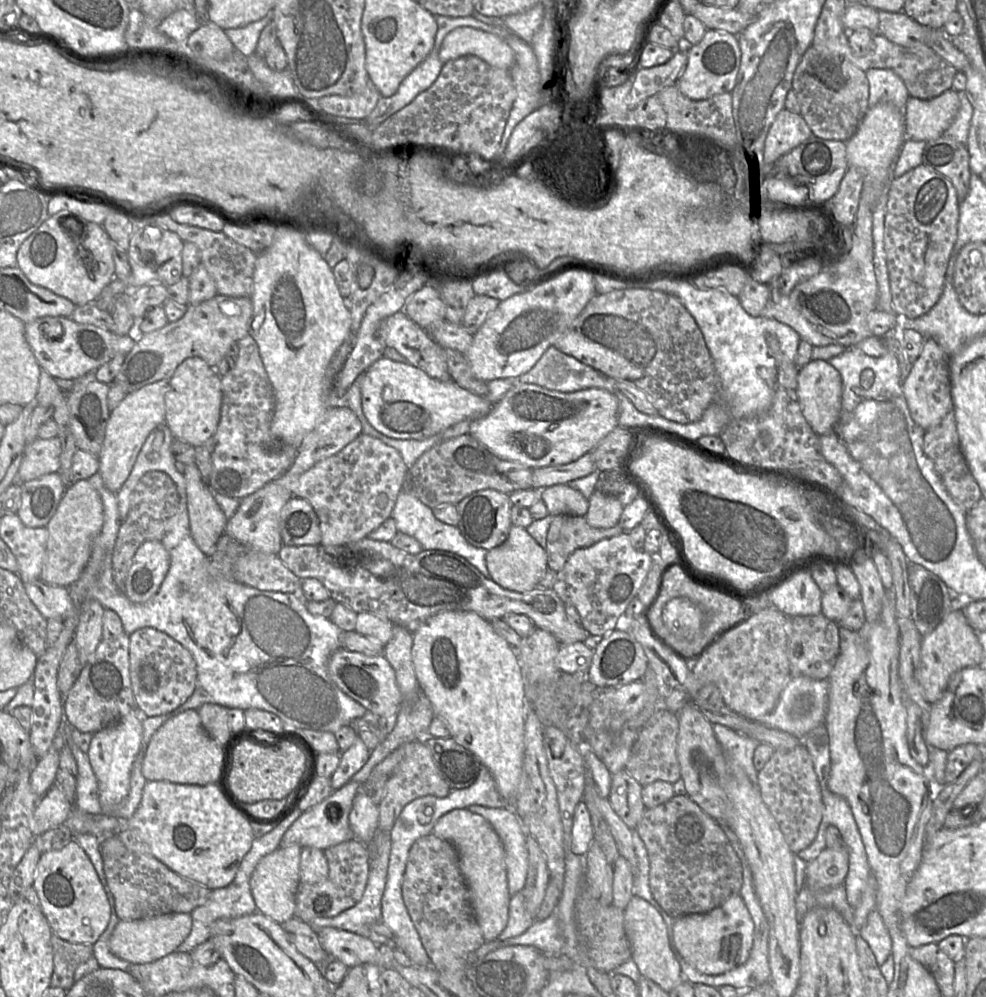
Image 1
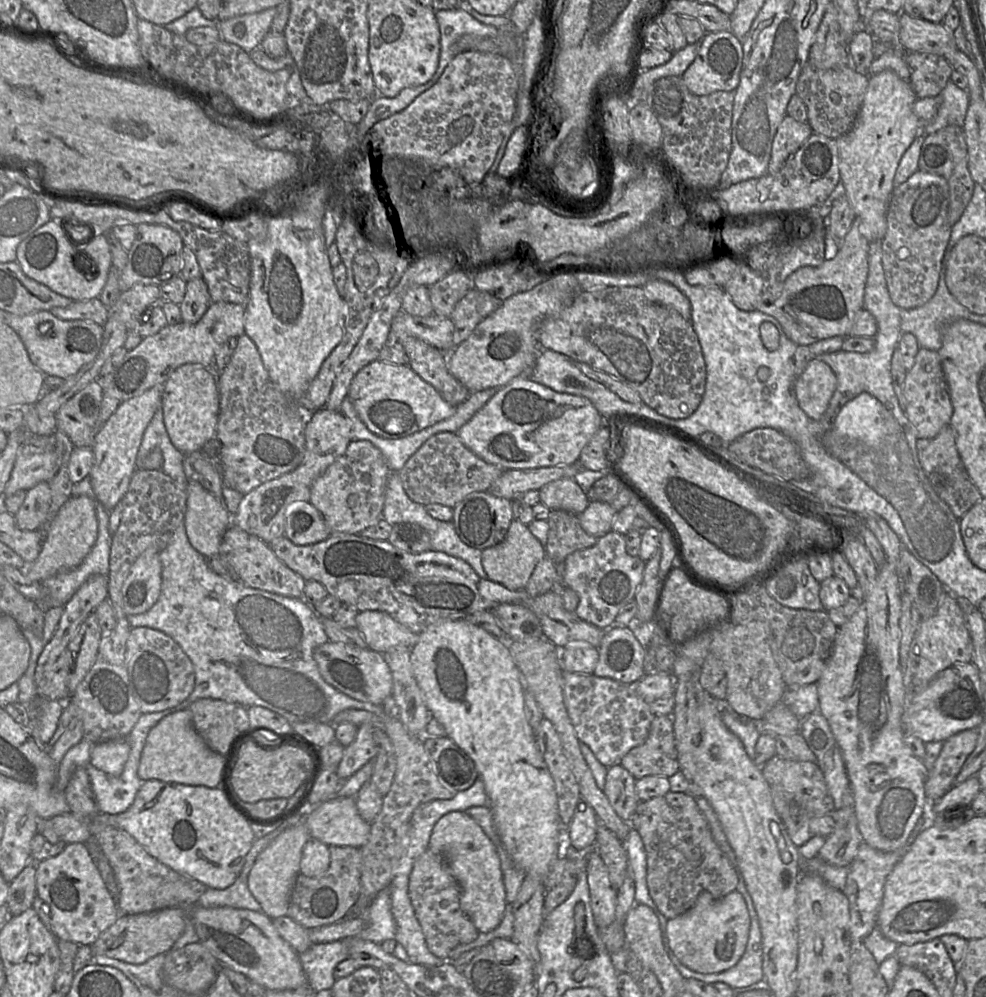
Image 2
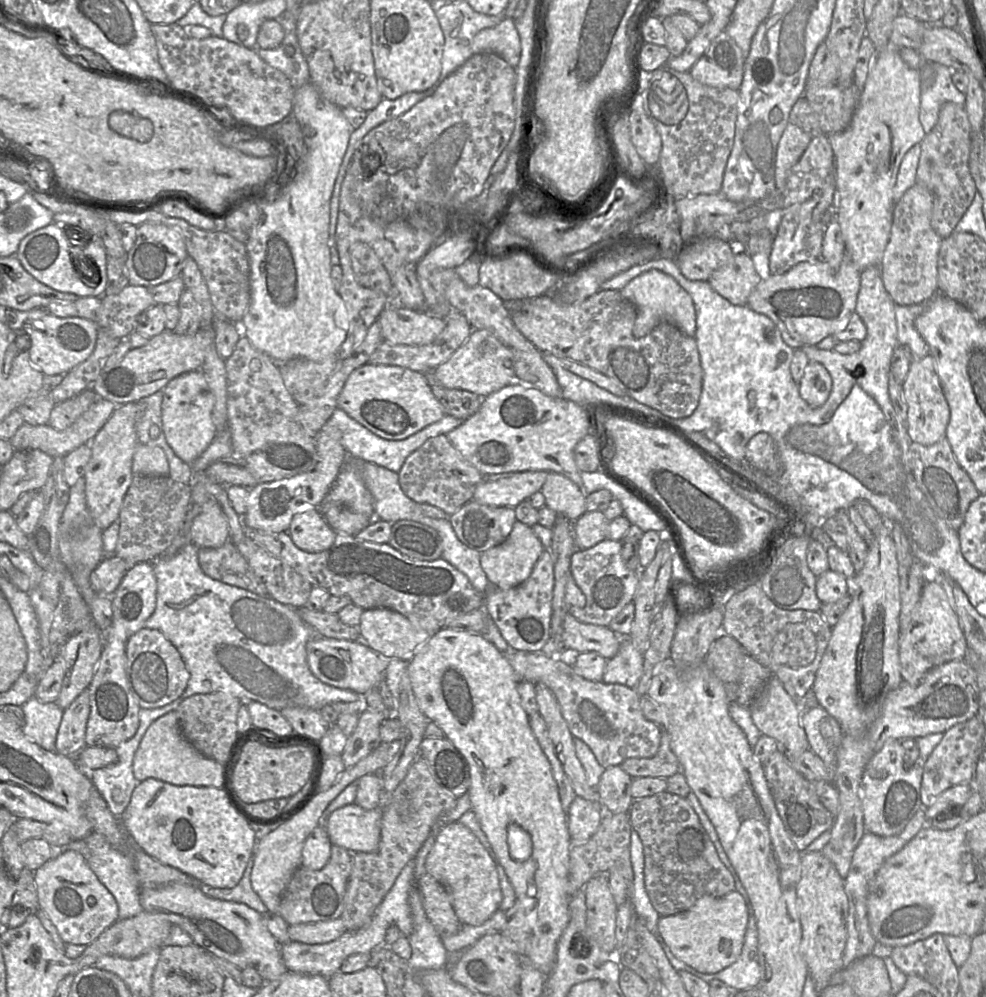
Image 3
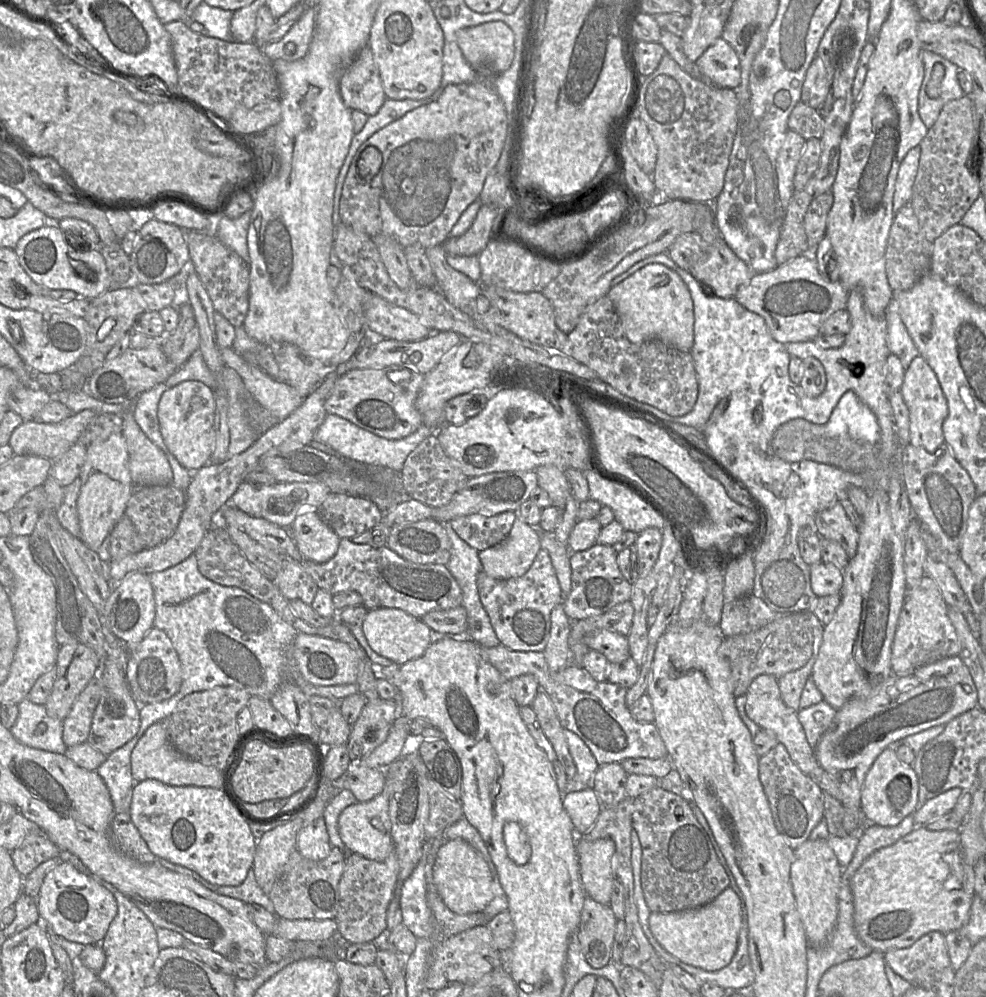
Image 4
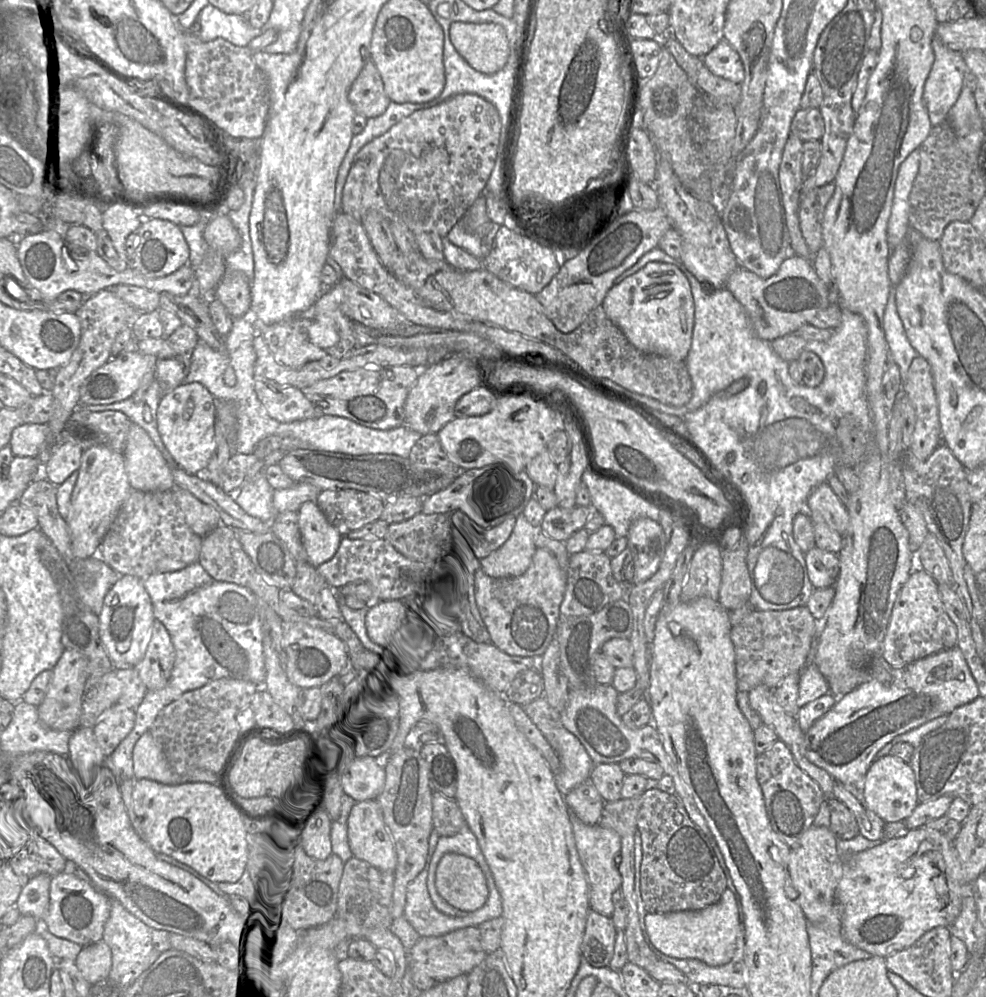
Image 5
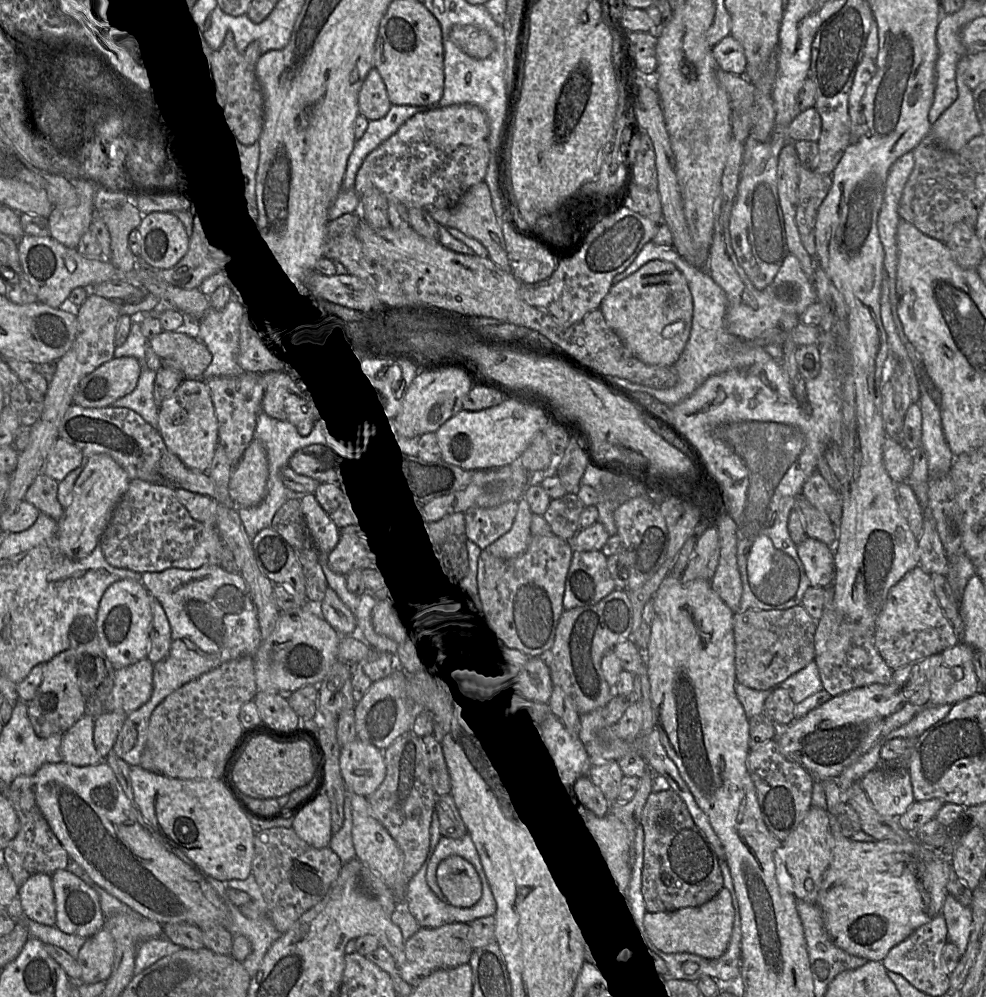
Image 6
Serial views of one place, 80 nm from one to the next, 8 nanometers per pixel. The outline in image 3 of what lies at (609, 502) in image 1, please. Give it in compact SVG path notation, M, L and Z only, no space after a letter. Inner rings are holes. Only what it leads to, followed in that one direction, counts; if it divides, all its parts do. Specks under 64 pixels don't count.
M585 512L575 521L575 544L578 549L588 549L608 538L609 521L603 512Z

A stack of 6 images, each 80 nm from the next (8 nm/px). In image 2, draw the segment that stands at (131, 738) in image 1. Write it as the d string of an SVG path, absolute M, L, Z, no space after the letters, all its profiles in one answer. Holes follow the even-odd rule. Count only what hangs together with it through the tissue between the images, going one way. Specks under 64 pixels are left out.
M127 738L95 743L90 763L107 774L118 776L123 772L130 749Z

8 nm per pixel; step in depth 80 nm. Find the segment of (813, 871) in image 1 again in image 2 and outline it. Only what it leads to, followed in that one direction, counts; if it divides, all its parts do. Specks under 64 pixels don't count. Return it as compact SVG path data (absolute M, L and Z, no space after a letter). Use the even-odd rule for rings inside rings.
M851 787L843 798L843 806L829 814L835 823L834 830L826 837L818 856L828 864L849 866L863 842Z

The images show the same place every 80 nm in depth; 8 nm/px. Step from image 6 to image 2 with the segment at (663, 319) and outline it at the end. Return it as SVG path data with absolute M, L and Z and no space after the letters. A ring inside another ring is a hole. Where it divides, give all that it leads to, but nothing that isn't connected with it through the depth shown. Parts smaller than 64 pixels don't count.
M663 280L649 281L642 288L650 302L672 307L691 321L690 301L678 288Z

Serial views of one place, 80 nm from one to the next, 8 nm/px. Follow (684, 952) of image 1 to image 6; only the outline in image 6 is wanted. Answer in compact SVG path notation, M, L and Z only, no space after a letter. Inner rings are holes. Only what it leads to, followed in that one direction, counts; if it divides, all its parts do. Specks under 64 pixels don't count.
M723 887L712 899L700 906L674 911L644 911L641 922L646 937L659 950L688 952L713 959L721 956L729 944L734 916L731 894Z

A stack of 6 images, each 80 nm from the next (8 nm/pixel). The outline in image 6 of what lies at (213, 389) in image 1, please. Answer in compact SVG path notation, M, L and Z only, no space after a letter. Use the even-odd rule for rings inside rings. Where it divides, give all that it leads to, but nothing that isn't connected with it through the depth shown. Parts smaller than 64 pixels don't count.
M184 379L158 411L158 431L167 449L190 470L207 473L218 445L218 422L205 380Z

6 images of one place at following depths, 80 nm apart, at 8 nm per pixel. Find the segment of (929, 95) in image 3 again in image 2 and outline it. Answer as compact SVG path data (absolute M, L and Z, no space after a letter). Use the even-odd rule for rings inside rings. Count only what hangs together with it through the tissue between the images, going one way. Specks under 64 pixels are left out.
M951 79L938 95L940 105L932 121L925 123L920 134L929 135L947 126L964 126L970 99L966 89L957 87Z

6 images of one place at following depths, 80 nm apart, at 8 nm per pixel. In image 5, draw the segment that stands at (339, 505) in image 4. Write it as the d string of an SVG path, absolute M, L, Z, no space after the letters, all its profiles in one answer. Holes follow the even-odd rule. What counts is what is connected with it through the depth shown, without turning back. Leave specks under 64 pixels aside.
M351 489L323 490L318 495L317 504L344 537L380 520L385 509L380 499Z

